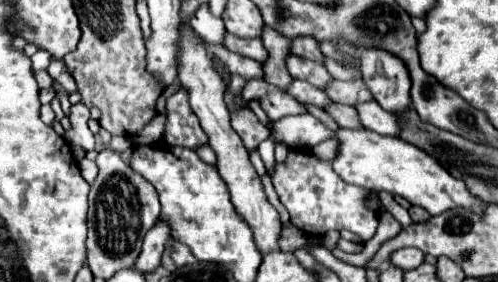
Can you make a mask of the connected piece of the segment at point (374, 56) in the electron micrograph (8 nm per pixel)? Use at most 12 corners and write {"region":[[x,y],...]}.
{"region":[[359,48],[363,80],[379,106],[411,108],[405,64]]}

